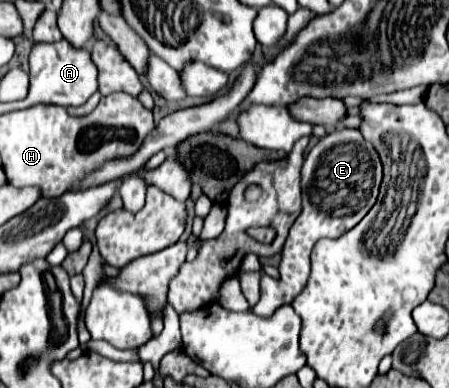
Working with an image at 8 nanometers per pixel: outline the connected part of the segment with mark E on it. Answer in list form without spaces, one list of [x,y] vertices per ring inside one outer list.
[[[343,128],[323,136],[305,156],[301,168],[301,214],[285,240],[285,250],[279,262],[279,280],[261,276],[261,298],[253,308],[259,316],[271,316],[279,306],[291,304],[307,284],[309,254],[317,240],[339,238],[351,230],[375,204],[381,184],[381,160],[373,144],[367,142],[359,130]]]

